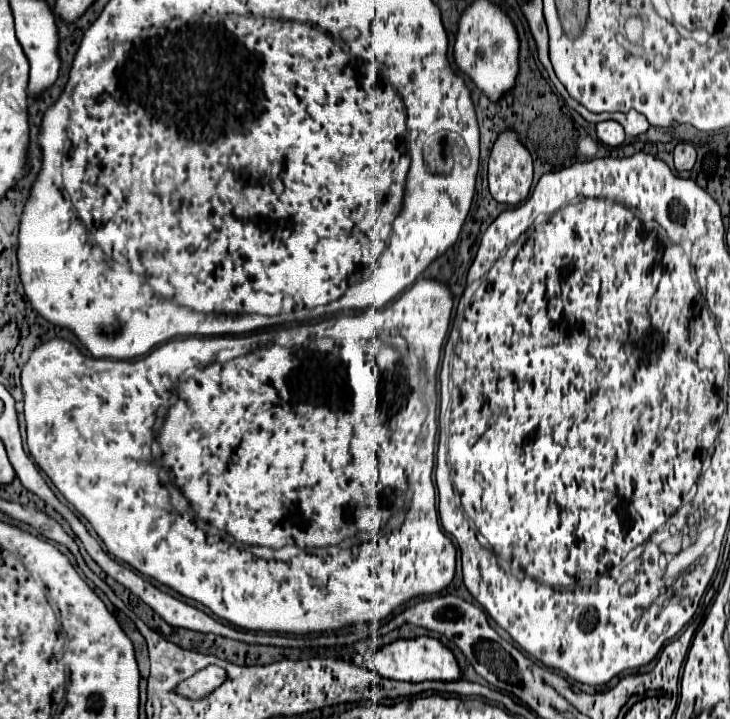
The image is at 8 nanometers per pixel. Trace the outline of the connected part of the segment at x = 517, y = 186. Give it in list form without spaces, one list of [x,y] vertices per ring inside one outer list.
[[[504,131],[494,143],[488,163],[488,183],[498,203],[518,205],[528,197],[532,187],[532,157],[516,133]]]

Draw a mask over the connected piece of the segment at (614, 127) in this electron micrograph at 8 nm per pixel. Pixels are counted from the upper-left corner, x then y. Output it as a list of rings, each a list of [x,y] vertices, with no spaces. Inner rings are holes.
[[[602,121],[596,127],[598,139],[610,147],[618,147],[624,143],[624,129],[618,121]]]

